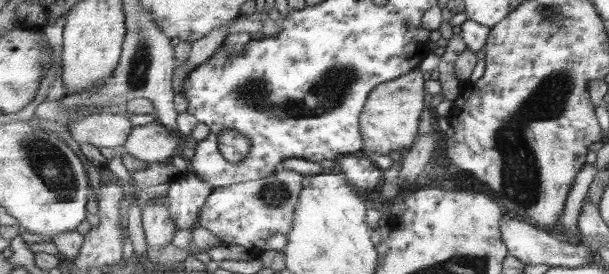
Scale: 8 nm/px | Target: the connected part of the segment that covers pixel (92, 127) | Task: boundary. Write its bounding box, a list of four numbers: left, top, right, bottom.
[68,113,134,150]

